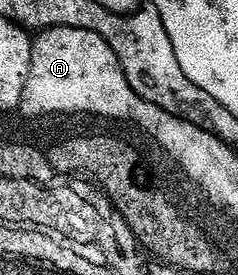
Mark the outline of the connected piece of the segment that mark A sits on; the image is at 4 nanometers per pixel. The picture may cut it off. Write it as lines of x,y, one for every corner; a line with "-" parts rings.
44,22
42,28
27,30
25,42
28,42
28,59
31,75
26,78
28,92
24,100
24,110
28,114
40,114
50,110
94,110
110,116
124,116
128,120
144,120
142,126
152,126
150,130
158,142
158,152
168,152
168,144
178,128
178,124
191,124
184,114
176,114
176,110
168,110
168,106
160,106
160,102
152,102
152,98
144,98
136,86
132,86
132,78
124,82
124,74
128,74
128,66
122,66
122,60
114,52
114,44
106,42
100,34
92,30
70,28
68,24
52,24

